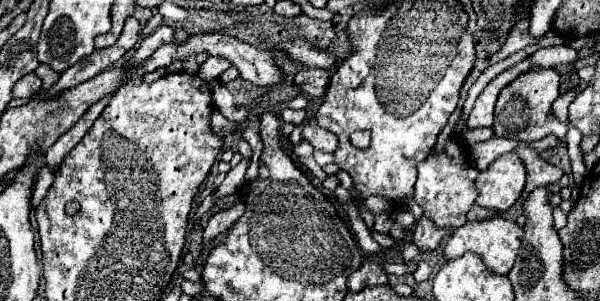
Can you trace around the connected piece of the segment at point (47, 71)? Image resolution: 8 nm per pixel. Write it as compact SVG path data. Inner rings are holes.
M41 64L34 73L43 81L42 92L47 92L51 86L59 79L60 73L54 72L50 66Z

